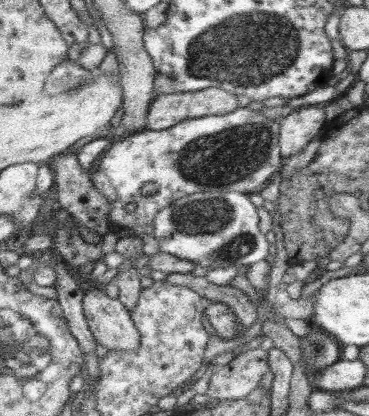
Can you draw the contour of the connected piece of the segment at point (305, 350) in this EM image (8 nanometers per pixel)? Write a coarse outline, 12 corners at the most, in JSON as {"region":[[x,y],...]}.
{"region":[[311,327],[301,336],[301,365],[311,382],[342,358],[339,342]]}

